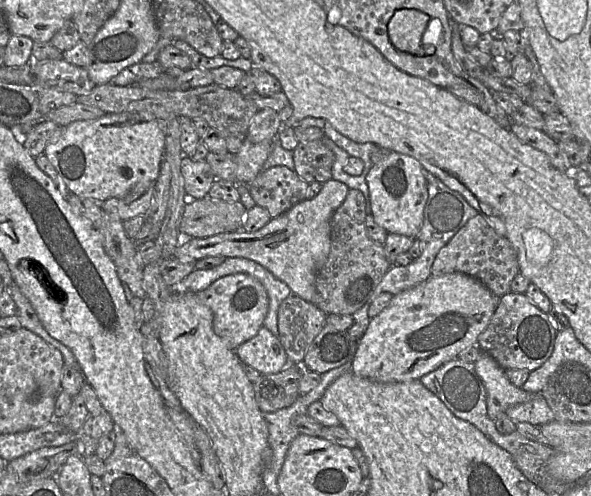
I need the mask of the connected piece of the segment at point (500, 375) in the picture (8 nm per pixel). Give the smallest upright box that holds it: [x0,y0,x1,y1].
[474,352,541,420]

